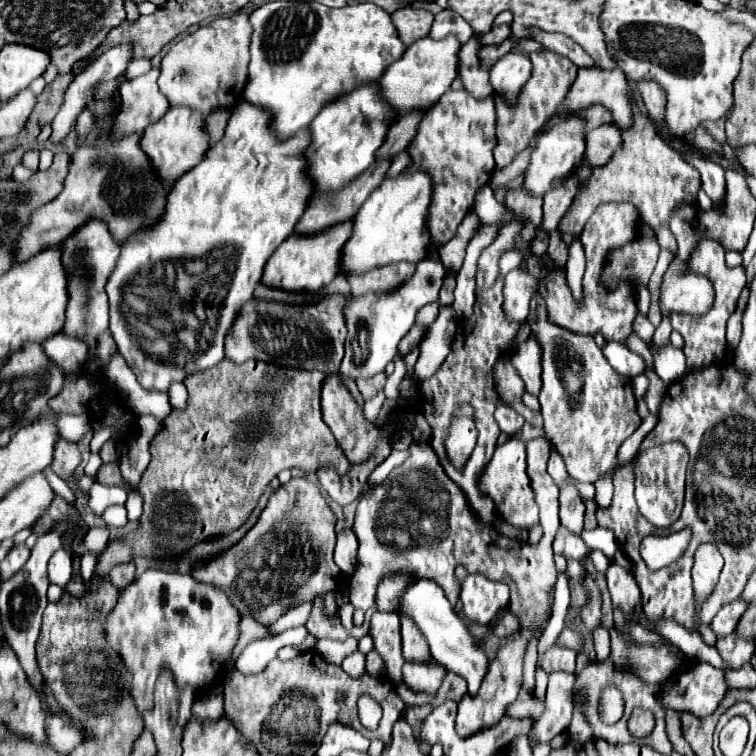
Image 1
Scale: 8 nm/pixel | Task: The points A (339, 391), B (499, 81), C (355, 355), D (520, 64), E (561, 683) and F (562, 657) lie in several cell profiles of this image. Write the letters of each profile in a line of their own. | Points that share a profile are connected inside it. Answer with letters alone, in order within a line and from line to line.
A
B D
C
E
F

